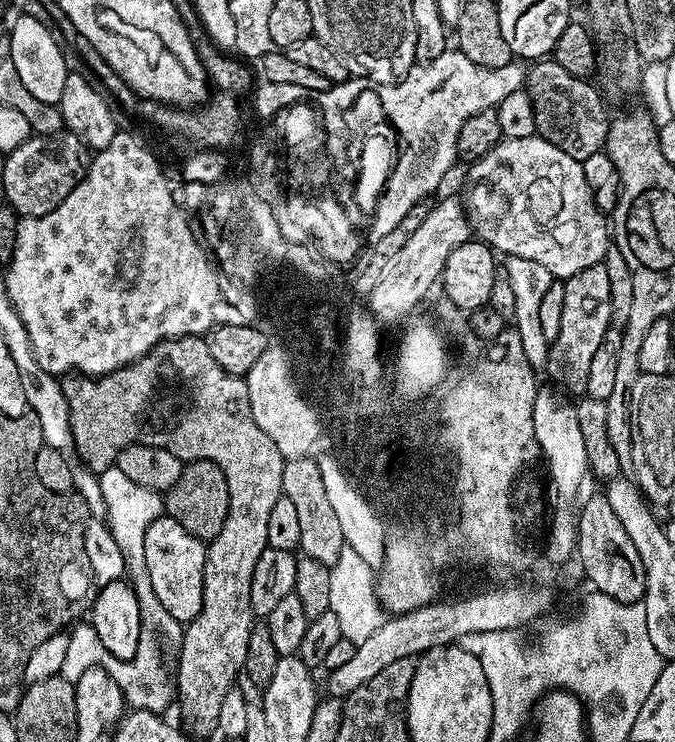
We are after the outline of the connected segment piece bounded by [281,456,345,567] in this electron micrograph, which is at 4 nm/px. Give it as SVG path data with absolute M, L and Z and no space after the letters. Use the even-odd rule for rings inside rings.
M310 456L287 459L283 468L282 488L281 495L288 497L297 511L298 526L301 528L299 551L303 555L322 562L323 565L332 567L345 545L344 535L339 519L335 515L334 506L327 497L317 459Z

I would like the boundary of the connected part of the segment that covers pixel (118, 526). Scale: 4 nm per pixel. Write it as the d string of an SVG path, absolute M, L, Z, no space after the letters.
M114 466L99 473L98 479L106 509L106 523L113 538L116 539L118 546L124 552L126 572L140 599L143 615L145 617L161 615L162 609L150 586L150 578L146 570L144 539L150 522L157 520L164 512L164 501L152 489L138 486L138 482L130 482L130 478L126 478L126 474L122 474L122 470L118 470Z

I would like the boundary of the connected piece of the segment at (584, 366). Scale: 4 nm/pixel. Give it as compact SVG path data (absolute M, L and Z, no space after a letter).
M601 262L586 266L586 270L578 270L578 274L563 281L563 286L562 326L558 330L558 338L550 342L546 374L557 389L568 394L584 394L588 391L586 377L590 374L590 361L598 346L602 346L602 338L612 324L610 274L606 274L606 266Z

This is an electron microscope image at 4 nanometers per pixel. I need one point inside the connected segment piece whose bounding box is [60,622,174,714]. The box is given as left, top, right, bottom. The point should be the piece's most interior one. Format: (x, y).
(144, 684)

